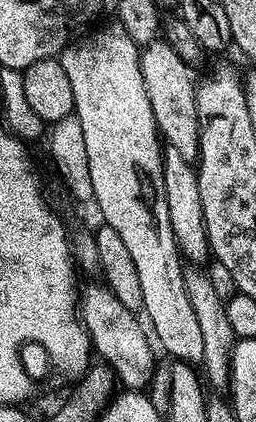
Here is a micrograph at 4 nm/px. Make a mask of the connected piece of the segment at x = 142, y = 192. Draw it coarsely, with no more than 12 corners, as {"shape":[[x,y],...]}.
{"shape":[[115,20],[59,55],[92,201],[170,359],[203,335],[159,193],[141,51]]}

